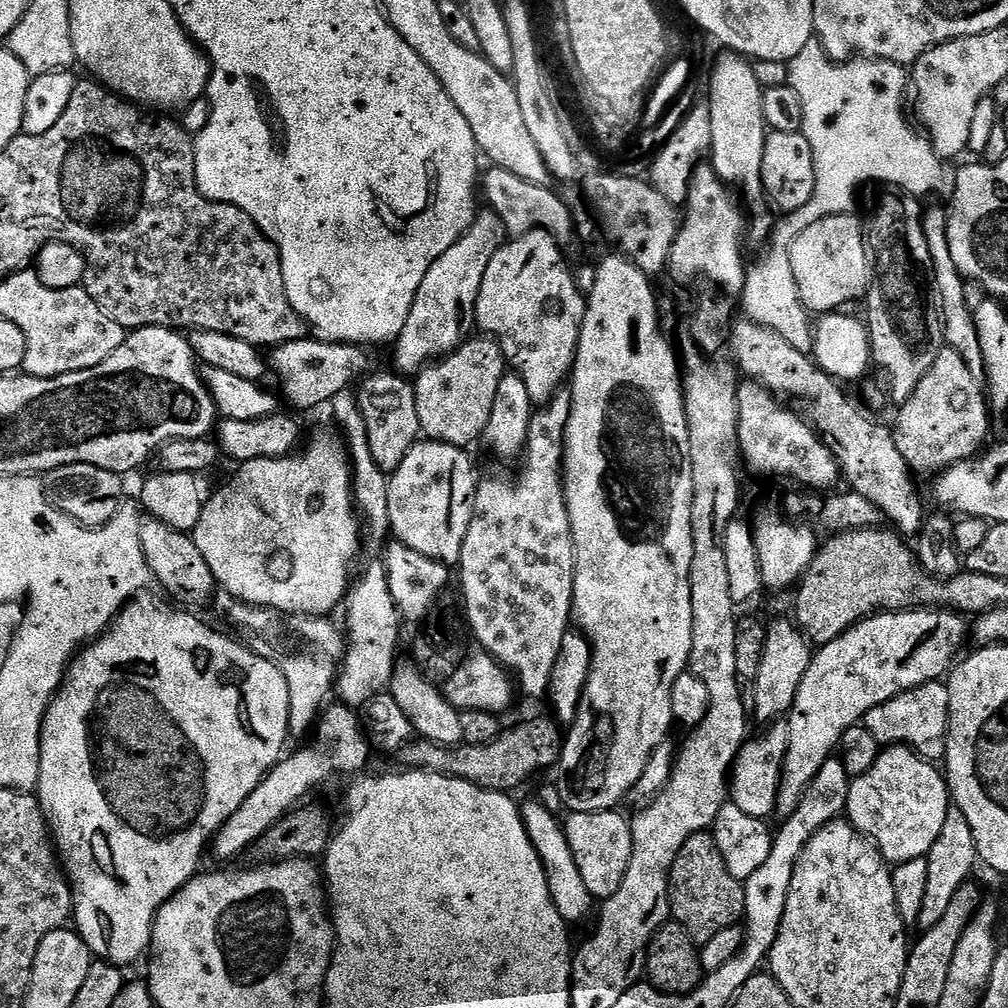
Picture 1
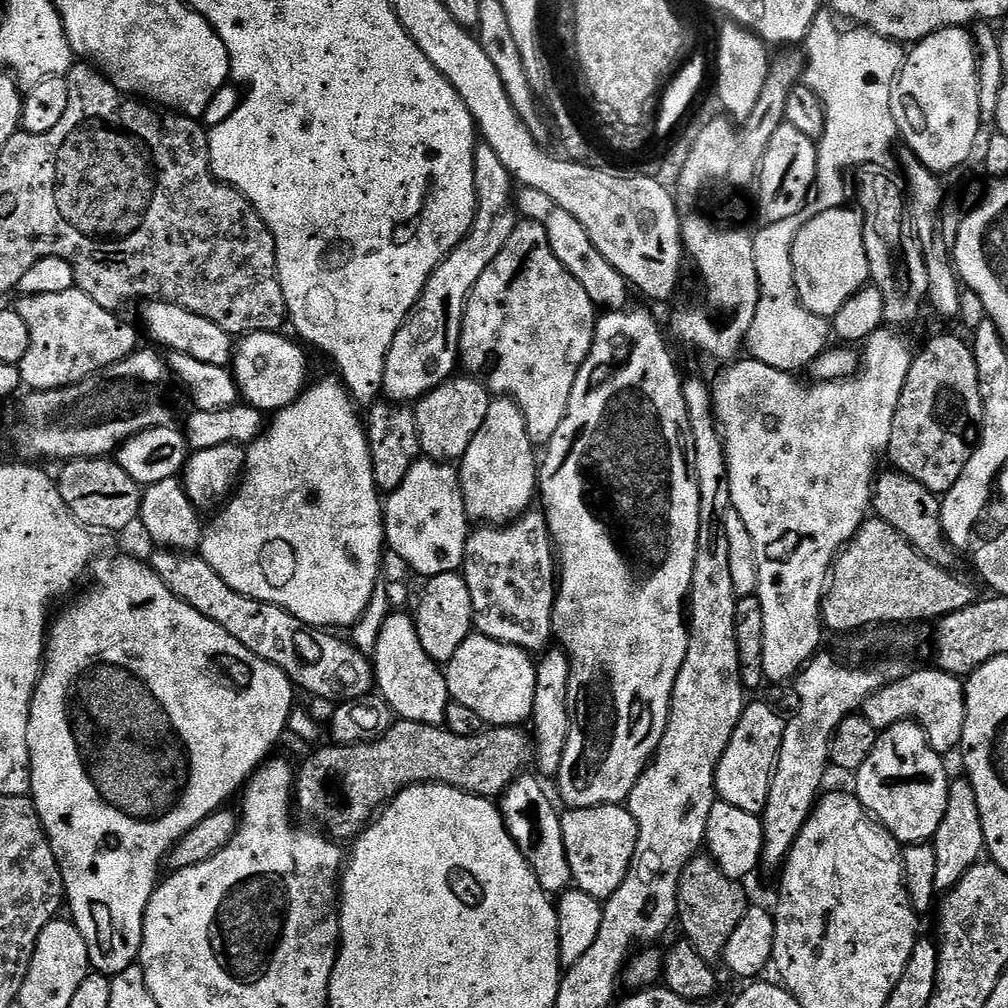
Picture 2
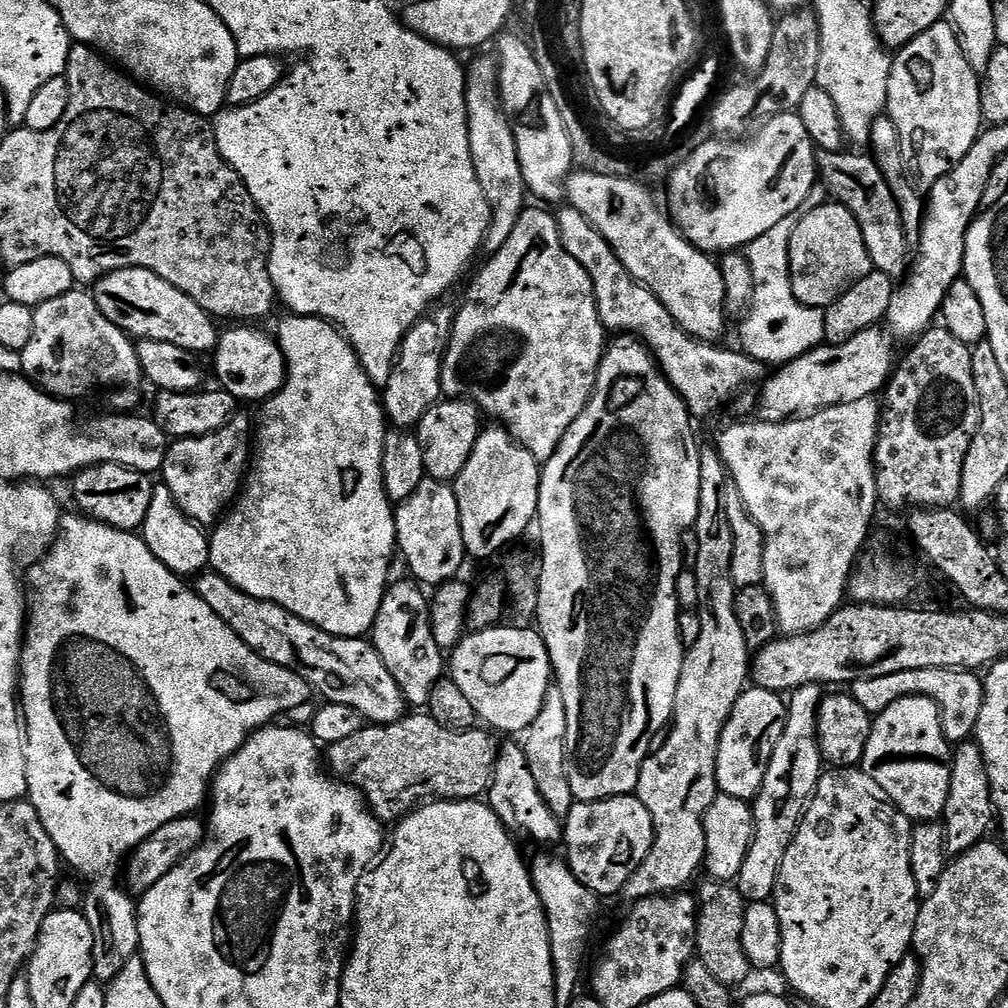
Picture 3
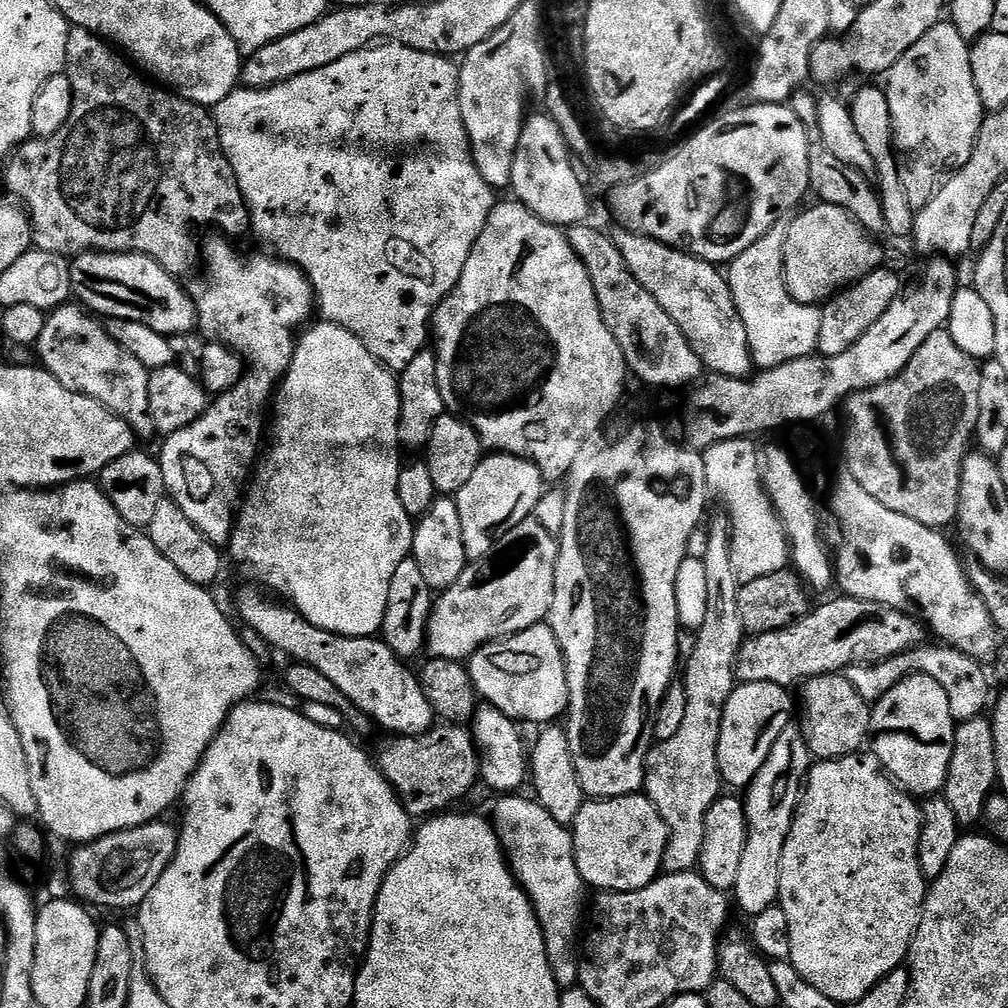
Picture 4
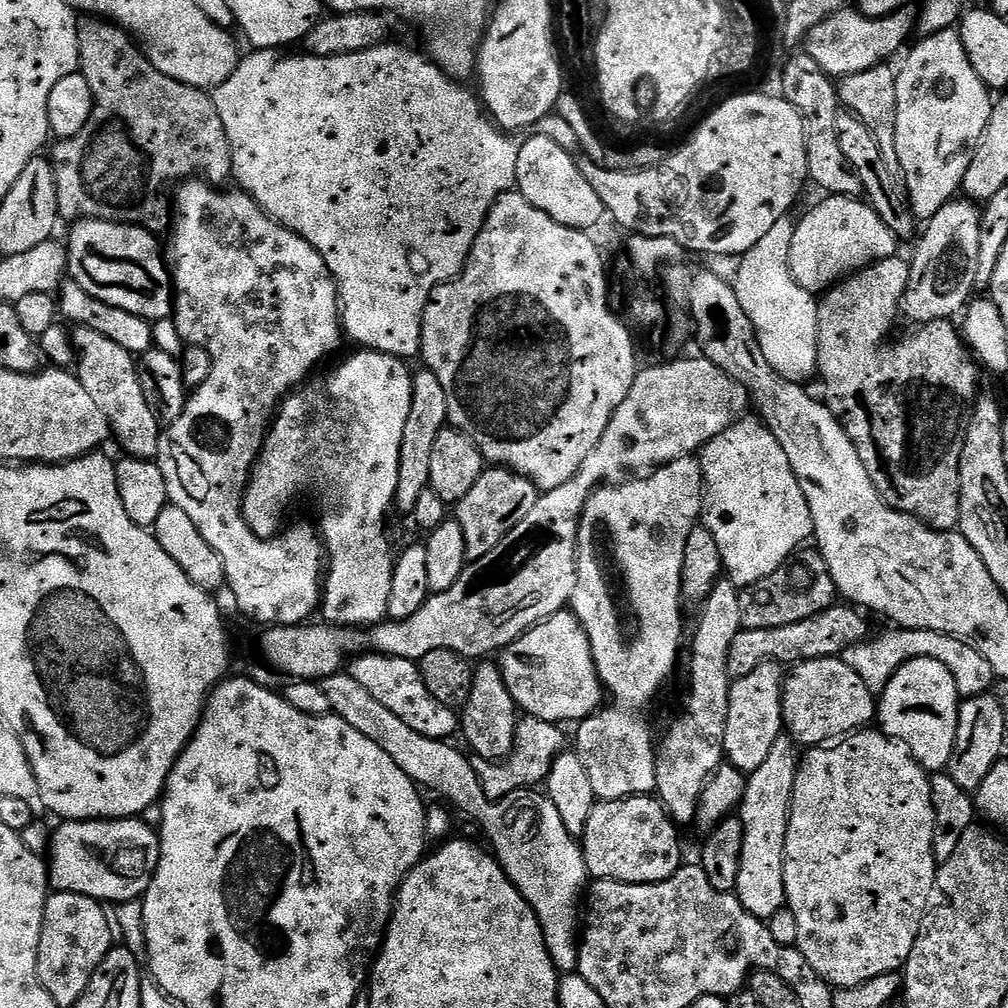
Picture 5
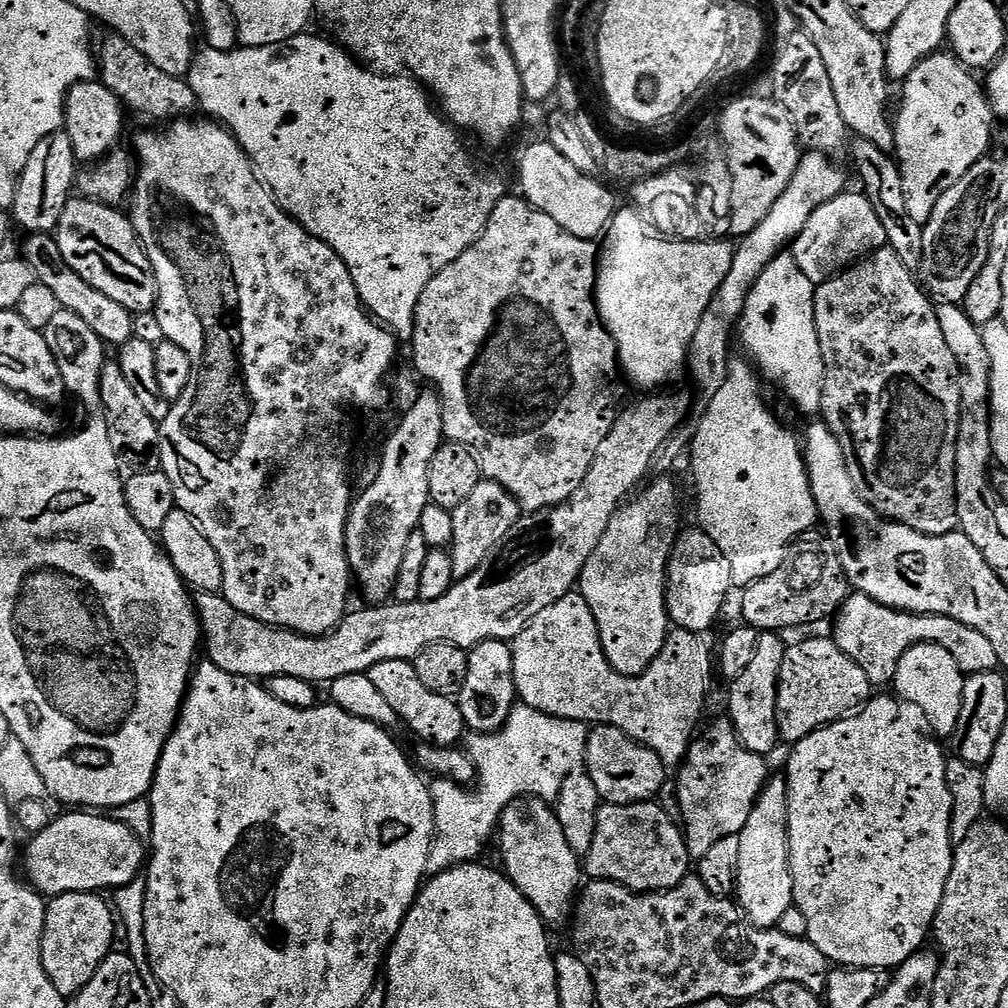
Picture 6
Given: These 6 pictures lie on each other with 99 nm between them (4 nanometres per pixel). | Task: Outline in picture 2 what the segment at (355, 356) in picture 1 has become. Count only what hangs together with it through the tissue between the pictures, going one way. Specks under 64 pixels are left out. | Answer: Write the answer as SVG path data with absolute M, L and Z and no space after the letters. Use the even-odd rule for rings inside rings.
M251 332L235 345L230 371L236 377L236 385L247 407L275 414L304 393L310 380L308 356L303 352L305 349L295 339L292 340L287 340L280 332Z

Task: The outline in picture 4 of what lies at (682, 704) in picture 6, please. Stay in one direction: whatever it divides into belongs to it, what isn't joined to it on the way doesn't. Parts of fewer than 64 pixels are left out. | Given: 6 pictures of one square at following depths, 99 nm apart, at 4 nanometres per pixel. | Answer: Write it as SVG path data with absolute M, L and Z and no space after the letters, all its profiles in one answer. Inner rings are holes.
M547 622L482 646L472 656L470 671L477 697L512 720L529 720L532 724L548 726L567 713L568 683L564 655L554 630Z

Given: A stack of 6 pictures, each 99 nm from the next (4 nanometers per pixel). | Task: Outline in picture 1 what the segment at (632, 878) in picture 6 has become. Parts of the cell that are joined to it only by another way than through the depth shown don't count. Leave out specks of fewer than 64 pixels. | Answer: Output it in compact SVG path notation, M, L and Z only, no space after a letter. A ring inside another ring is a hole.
M619 811L573 812L564 820L562 827L577 863L582 882L591 897L597 901L608 900L622 886L622 878L628 869L628 859L632 853L632 826L627 819L619 816Z

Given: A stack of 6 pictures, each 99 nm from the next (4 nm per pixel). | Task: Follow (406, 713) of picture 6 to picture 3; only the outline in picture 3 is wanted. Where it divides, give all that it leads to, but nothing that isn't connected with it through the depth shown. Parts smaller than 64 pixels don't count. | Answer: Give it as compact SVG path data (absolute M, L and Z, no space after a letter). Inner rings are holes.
M205 570L195 577L194 587L198 598L246 642L264 660L274 662L294 674L298 674L313 693L324 695L323 699L329 704L341 704L342 706L354 706L354 710L362 713L365 721L372 724L389 724L398 722L406 714L406 701L402 694L398 682L394 682L394 674L386 670L386 662L378 654L378 650L371 642L364 638L354 636L335 636L318 626L308 624L302 618L298 618L292 612L288 612L282 606L278 606L269 600L259 600L242 590L238 590L228 579L220 576L217 572Z

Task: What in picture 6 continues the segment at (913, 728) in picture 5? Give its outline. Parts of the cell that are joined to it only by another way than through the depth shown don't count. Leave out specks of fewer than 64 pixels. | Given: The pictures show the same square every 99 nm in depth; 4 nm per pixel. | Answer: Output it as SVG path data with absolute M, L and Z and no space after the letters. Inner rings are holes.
M915 644L902 654L898 662L894 692L905 705L913 704L928 719L928 724L937 732L937 737L948 738L956 729L965 679L965 673L961 672L958 662L954 662L952 655L942 650L942 646Z

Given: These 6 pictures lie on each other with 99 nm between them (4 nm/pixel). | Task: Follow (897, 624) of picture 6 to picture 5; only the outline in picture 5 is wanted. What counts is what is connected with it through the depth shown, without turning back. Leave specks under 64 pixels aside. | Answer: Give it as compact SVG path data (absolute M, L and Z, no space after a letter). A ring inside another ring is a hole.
M889 627L889 632L881 636L873 635L859 644L852 644L844 649L842 658L873 694L879 694L890 682L890 678L908 660L914 658L934 658L934 662L942 662L950 674L954 674L954 682L958 686L961 697L981 696L989 691L994 683L992 667L974 645L966 640L959 640L934 630L918 630L917 628Z

